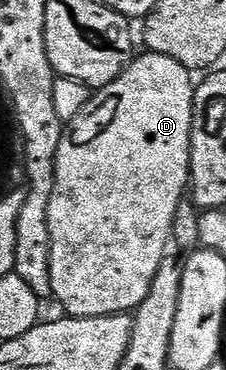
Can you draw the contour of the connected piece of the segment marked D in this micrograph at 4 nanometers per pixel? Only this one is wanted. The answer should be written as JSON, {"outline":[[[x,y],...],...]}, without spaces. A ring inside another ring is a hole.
{"outline":[[[151,53],[143,54],[137,54],[129,67],[114,82],[99,88],[93,94],[86,109],[82,109],[82,113],[74,117],[74,121],[65,130],[62,141],[58,145],[54,193],[50,197],[50,209],[48,210],[50,245],[52,246],[50,249],[50,281],[55,302],[60,302],[68,310],[65,312],[73,319],[135,312],[136,306],[150,293],[150,281],[154,281],[154,273],[158,273],[158,269],[166,262],[167,255],[164,254],[168,251],[168,243],[170,247],[174,217],[178,213],[178,205],[186,198],[186,192],[190,187],[188,170],[192,148],[193,72],[170,57]]]}

